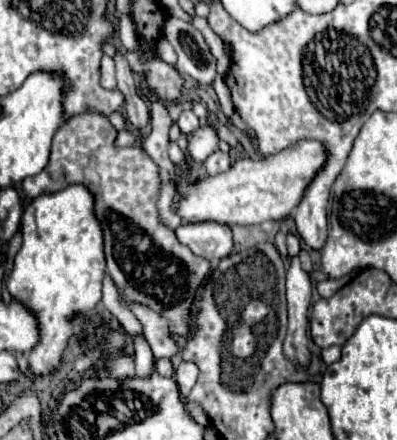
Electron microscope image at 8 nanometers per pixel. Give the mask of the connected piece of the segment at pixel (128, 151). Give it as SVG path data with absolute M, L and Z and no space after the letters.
M82 113L70 117L54 135L50 161L34 177L22 181L24 195L34 199L50 189L58 191L72 185L86 185L96 197L96 217L104 231L104 251L108 275L120 291L120 301L138 301L156 313L162 313L170 325L172 337L192 333L192 303L198 287L212 271L212 263L186 249L172 229L158 221L158 165L142 147L118 147L116 129L102 113Z

